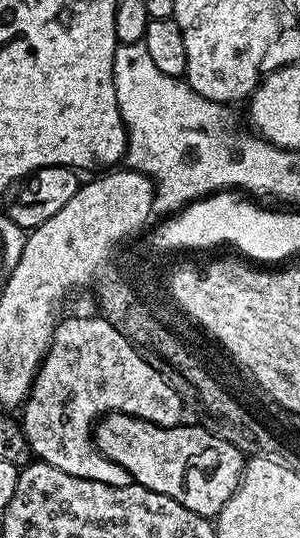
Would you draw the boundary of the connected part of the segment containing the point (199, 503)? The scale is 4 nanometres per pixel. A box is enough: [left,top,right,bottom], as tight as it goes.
[95,413,245,519]

